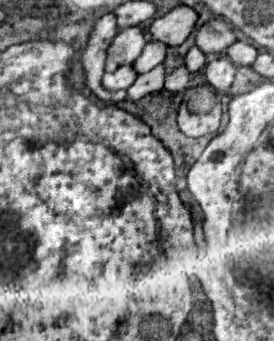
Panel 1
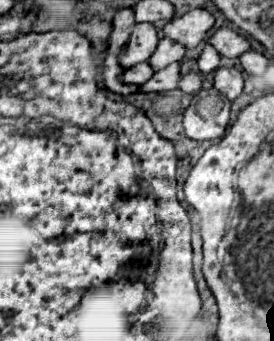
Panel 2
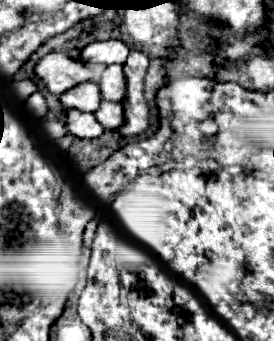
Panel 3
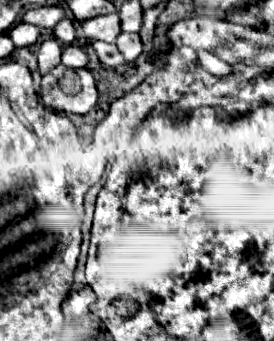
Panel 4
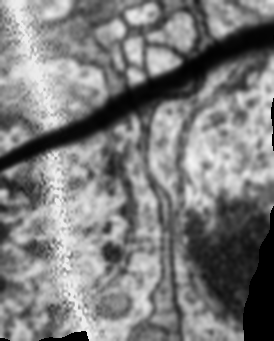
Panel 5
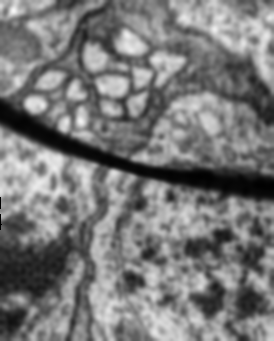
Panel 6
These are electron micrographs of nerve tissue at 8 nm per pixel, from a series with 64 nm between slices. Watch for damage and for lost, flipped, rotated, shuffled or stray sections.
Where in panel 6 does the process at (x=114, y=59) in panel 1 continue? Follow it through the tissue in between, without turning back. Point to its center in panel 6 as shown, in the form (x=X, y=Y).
(x=142, y=76)

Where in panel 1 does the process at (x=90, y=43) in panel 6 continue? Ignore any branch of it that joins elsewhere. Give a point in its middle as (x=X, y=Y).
(x=173, y=28)

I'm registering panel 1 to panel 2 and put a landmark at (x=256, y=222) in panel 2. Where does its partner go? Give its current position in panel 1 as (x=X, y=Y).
(x=259, y=216)

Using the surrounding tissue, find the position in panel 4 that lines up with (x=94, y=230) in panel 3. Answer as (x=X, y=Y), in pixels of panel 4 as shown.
(x=99, y=196)

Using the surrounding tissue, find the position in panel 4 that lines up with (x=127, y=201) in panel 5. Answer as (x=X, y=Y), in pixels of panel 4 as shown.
(x=124, y=202)

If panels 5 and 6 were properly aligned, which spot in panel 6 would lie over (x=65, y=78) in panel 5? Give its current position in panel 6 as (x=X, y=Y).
(x=209, y=111)

